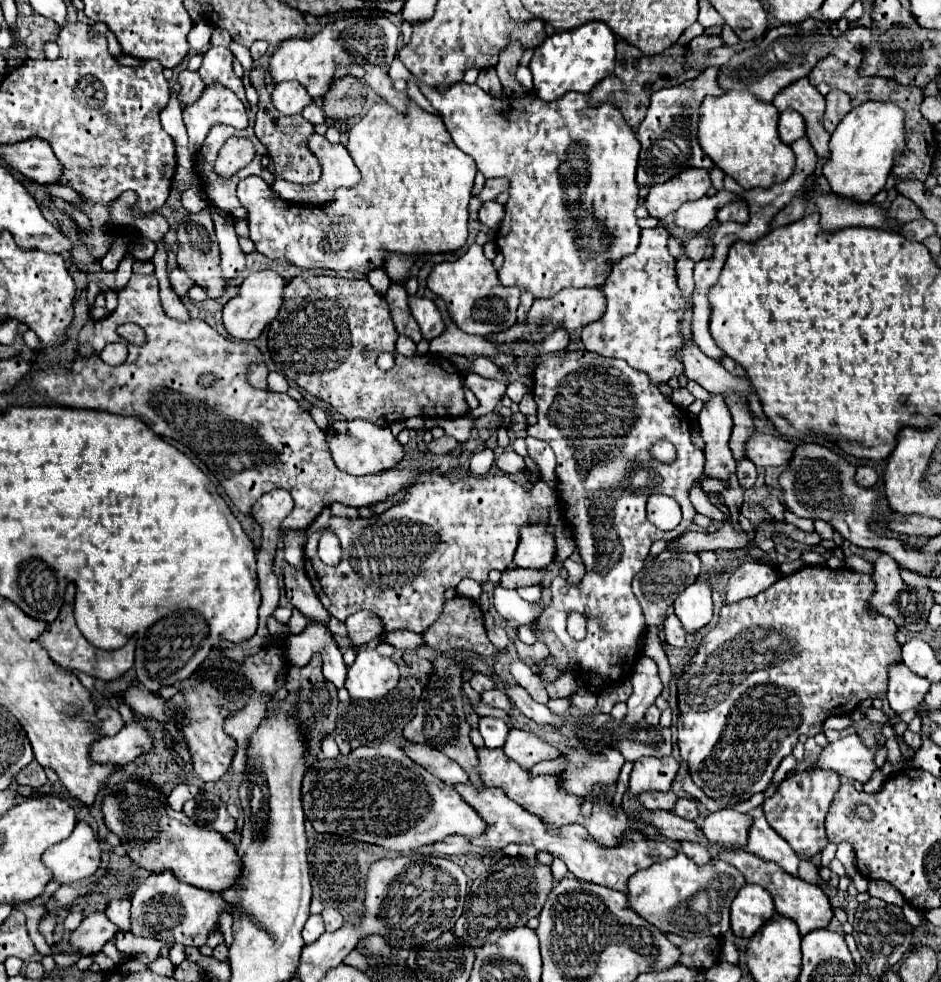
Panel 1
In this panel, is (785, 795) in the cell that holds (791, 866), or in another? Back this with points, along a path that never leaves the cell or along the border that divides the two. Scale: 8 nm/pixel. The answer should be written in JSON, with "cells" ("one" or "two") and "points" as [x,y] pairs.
{"cells":"two","points":[[762,805],[762,810],[768,824],[788,842],[792,850],[802,859]]}

